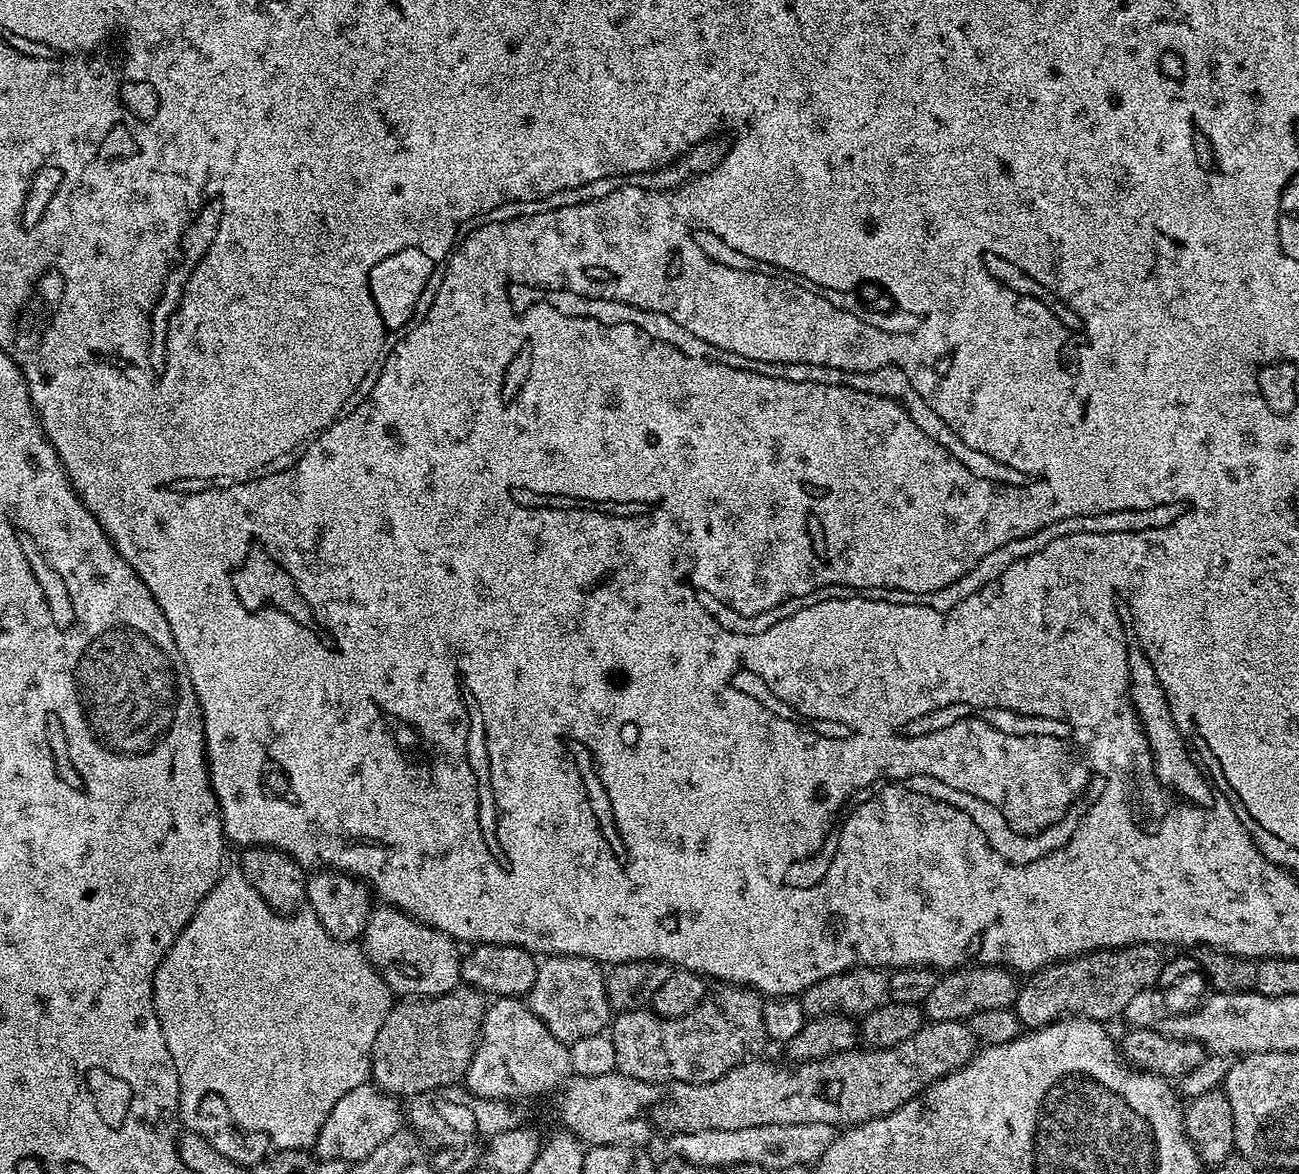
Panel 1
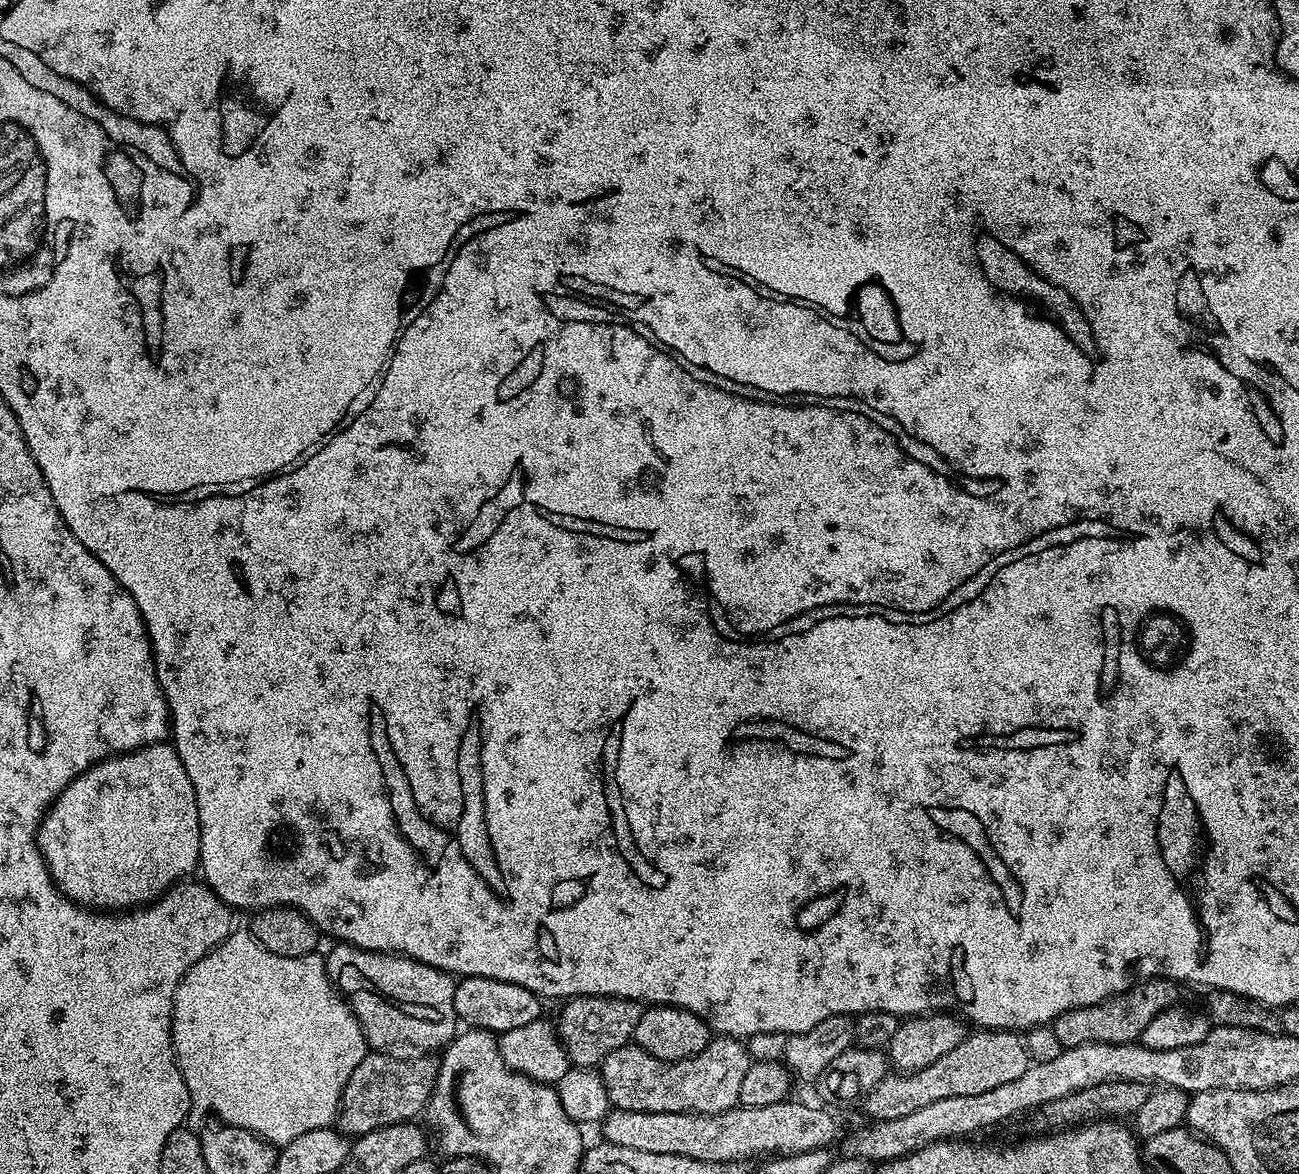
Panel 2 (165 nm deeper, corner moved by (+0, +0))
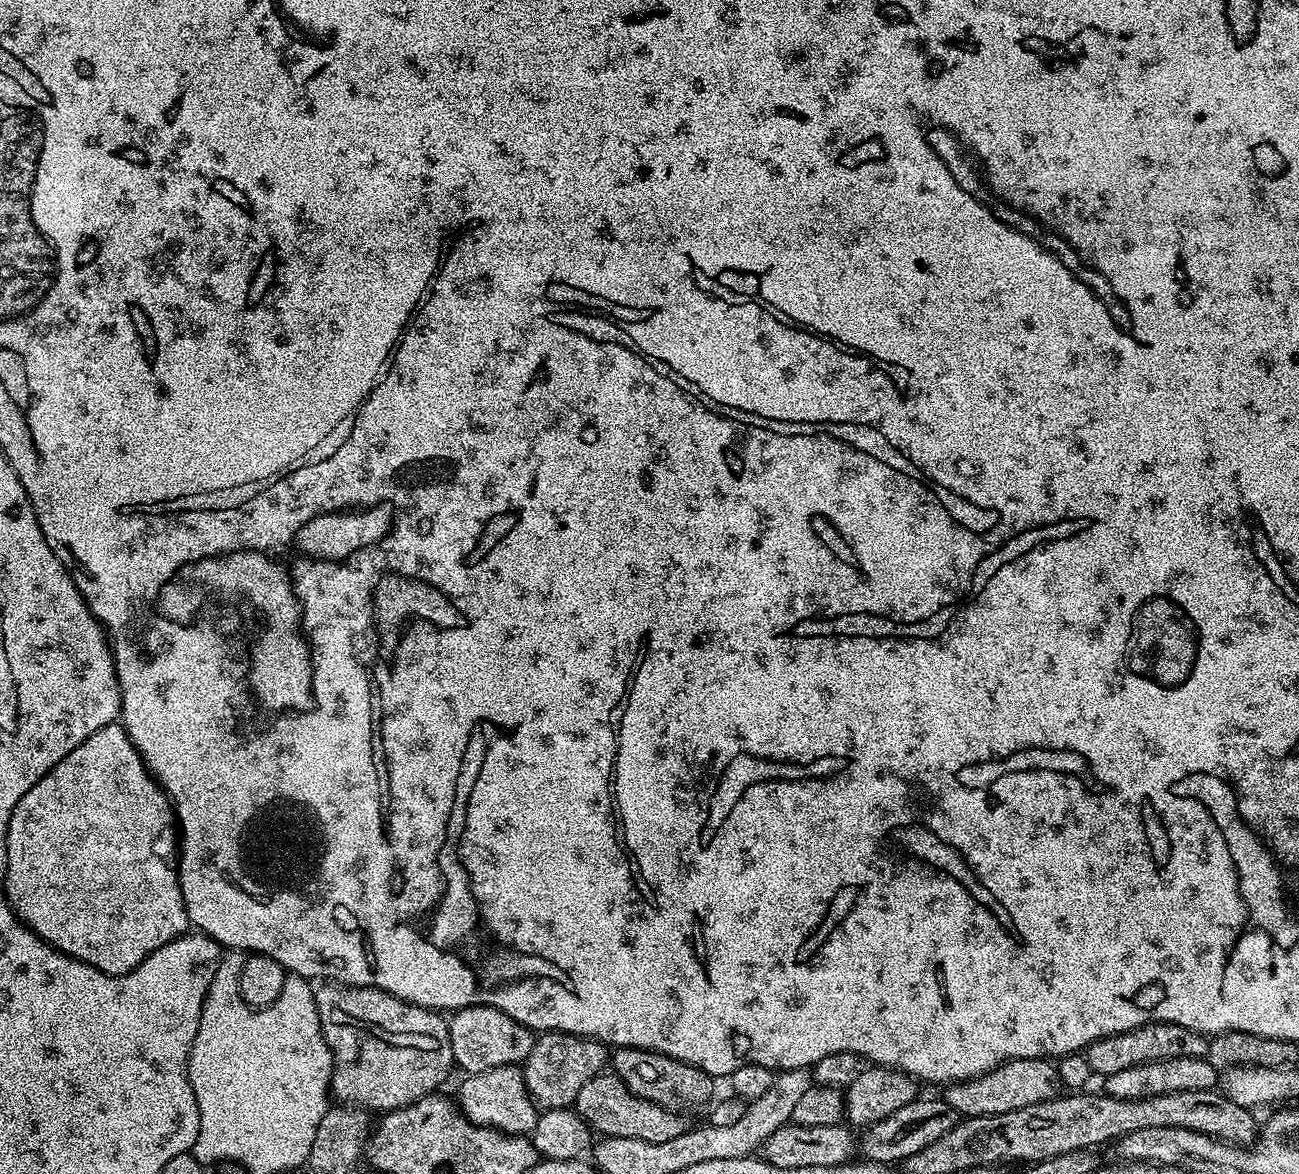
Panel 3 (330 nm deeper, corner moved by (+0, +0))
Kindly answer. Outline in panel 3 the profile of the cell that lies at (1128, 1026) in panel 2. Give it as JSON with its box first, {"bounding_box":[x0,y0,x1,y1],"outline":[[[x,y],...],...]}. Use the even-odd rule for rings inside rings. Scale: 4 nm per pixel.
{"bounding_box":[1087,1023,1209,1077],"outline":[[[1150,1023],[1133,1032],[1123,1032],[1094,1042],[1087,1050],[1088,1065],[1097,1077],[1118,1074],[1130,1070],[1130,1066],[1145,1064],[1146,1061],[1167,1060],[1170,1057],[1202,1057],[1209,1052],[1209,1039],[1177,1023]]]}

